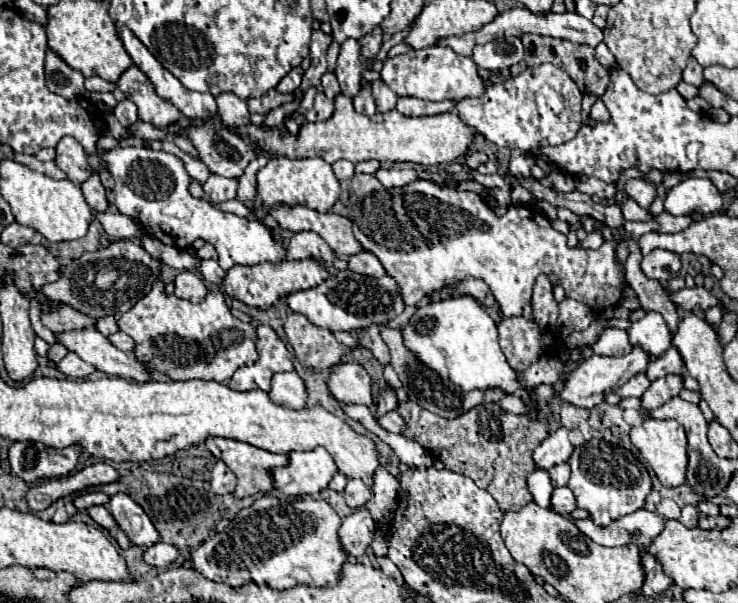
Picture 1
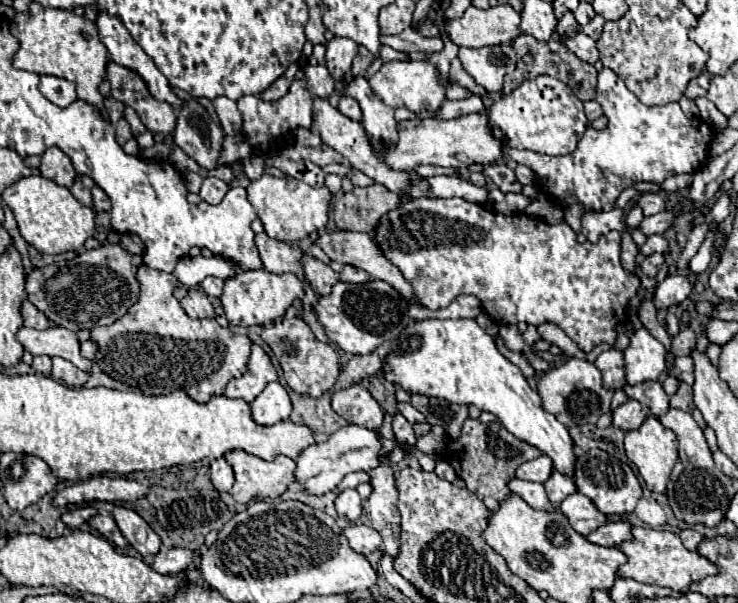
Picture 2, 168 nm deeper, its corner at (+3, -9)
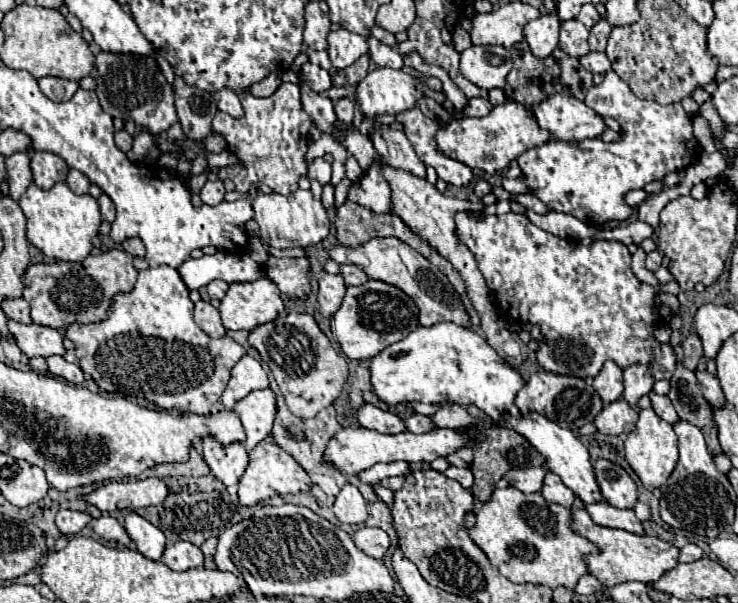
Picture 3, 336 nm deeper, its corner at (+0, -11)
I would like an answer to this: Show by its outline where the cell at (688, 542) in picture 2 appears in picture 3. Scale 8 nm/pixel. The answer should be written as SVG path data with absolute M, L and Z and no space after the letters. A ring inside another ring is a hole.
M686 543L682 549L680 549L680 563L692 563L694 559L700 559L704 555L704 551L694 545L694 543Z

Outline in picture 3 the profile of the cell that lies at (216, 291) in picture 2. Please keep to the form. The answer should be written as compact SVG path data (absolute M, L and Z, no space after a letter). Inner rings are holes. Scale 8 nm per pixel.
M216 279L216 281L212 281L212 283L208 283L208 295L212 297L212 299L222 299L224 295L226 295L226 291L228 291L228 283L226 281L220 281L220 279Z

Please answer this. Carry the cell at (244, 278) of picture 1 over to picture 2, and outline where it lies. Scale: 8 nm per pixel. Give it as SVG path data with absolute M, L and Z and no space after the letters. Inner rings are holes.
M255 269L255 271L239 271L237 277L227 279L223 287L221 305L225 309L229 325L269 325L271 321L279 319L285 315L289 305L297 301L303 295L303 283L293 275L275 275L265 269Z

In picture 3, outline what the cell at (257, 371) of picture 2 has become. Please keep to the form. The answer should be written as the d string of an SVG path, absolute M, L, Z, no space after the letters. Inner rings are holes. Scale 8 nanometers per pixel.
M244 355L232 369L232 377L228 381L226 391L222 393L222 405L232 409L240 399L244 399L254 389L268 389L268 373L262 369L260 361Z

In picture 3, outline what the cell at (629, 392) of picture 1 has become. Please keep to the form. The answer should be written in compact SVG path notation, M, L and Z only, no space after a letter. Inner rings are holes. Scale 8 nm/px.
M650 391L648 397L652 401L652 409L656 411L656 415L660 419L664 419L668 423L676 423L678 421L678 415L676 415L676 411L674 411L674 407L672 407L672 403L670 403L670 399L666 395L658 395L658 393Z

